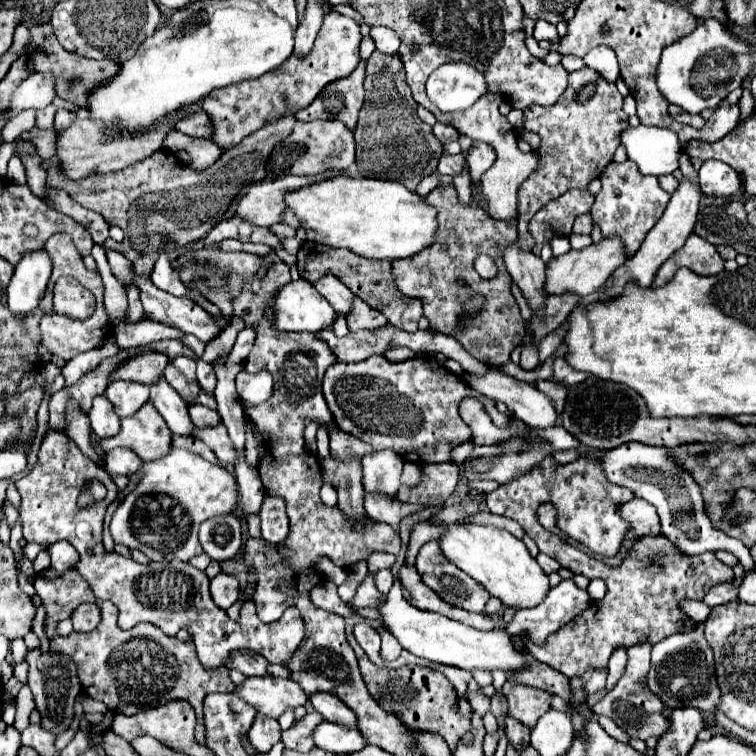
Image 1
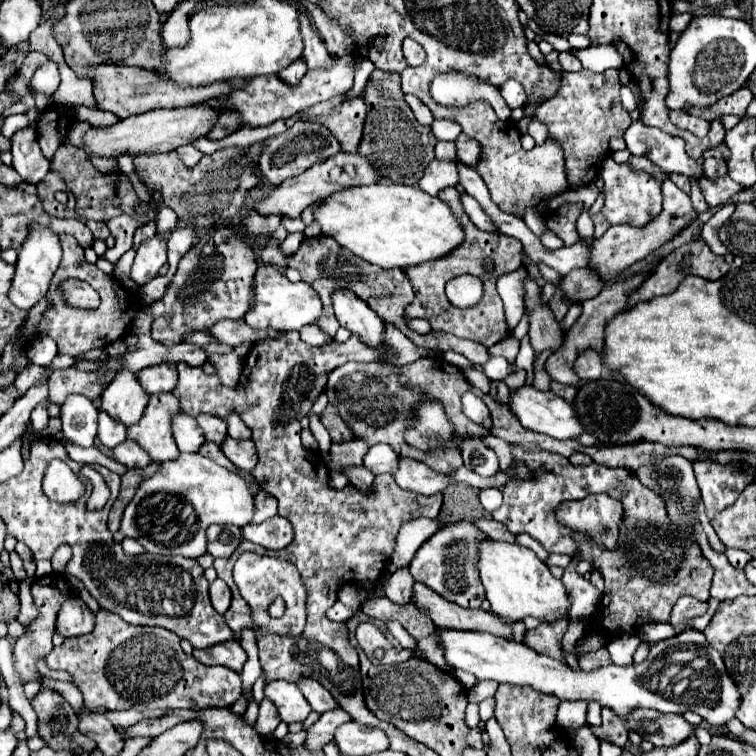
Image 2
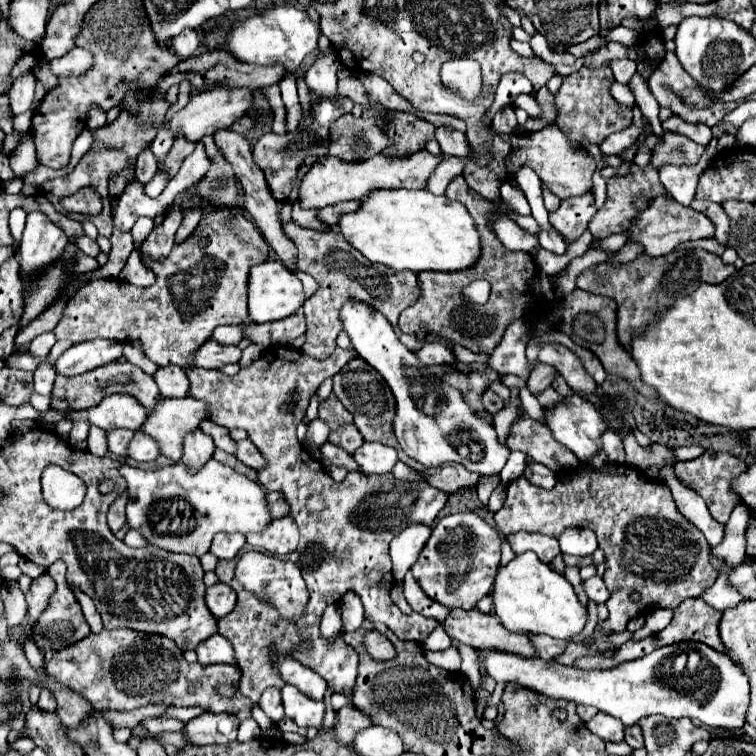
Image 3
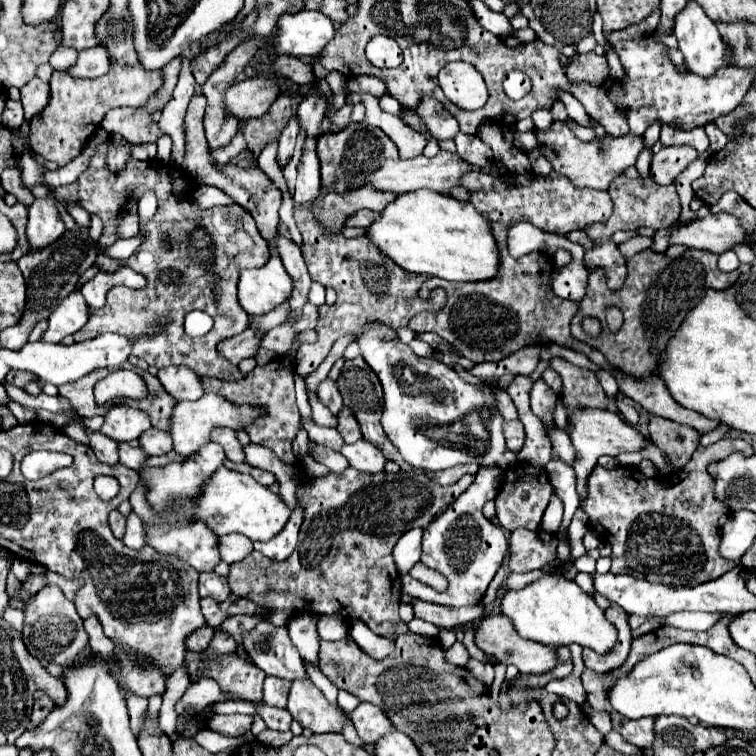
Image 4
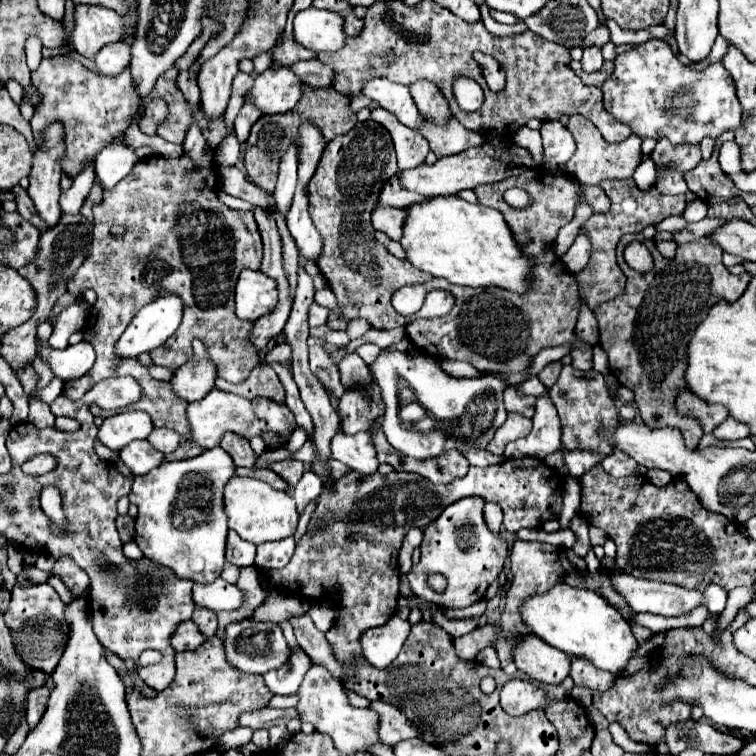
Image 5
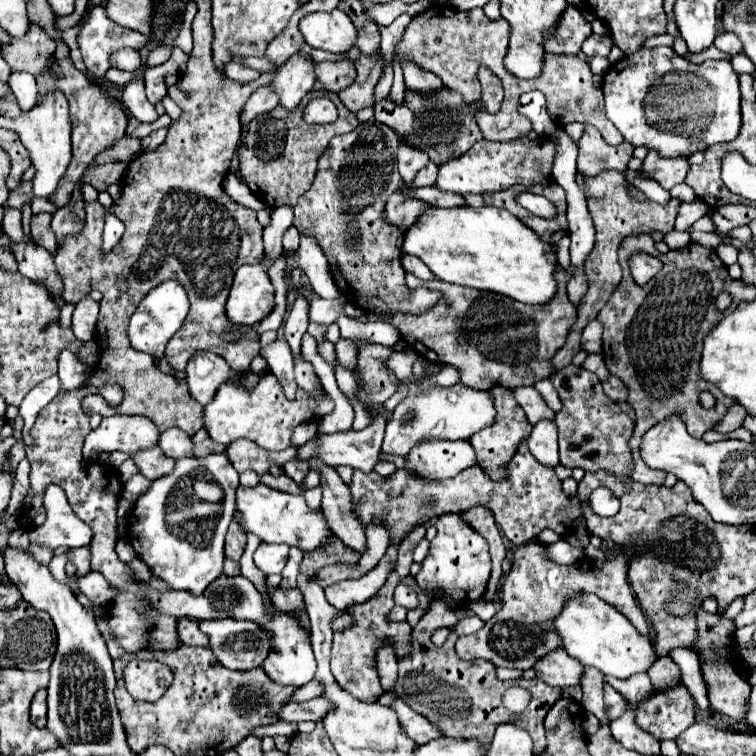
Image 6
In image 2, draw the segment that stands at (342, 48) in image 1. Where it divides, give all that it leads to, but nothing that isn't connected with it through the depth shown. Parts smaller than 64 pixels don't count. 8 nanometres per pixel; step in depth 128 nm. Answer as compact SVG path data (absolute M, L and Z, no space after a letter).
M332 54L334 64L328 68L316 68L316 70L308 70L304 74L304 78L298 84L282 84L282 80L278 76L256 76L252 80L246 80L242 86L234 88L228 96L226 96L226 108L240 114L242 118L242 126L268 126L274 124L280 118L290 118L318 102L324 102L336 94L344 94L352 88L354 82L354 56L336 56Z

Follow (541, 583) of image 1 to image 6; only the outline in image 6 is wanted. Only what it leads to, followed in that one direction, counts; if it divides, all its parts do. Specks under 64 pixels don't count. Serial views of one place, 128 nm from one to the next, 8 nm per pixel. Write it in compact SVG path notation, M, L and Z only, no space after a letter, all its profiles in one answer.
M592 594L568 598L568 602L562 606L562 612L554 618L554 628L562 640L562 648L572 658L576 658L582 666L598 668L606 676L628 678L638 672L648 672L658 658L652 642L640 636L616 608Z

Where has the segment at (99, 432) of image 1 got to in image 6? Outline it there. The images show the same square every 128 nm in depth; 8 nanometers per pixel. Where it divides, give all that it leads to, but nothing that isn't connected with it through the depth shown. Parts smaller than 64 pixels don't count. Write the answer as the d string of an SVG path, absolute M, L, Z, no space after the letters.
M144 448L140 452L132 454L134 464L138 466L140 474L146 476L148 480L156 480L158 476L170 474L174 468L174 460L164 456L164 452L160 448Z

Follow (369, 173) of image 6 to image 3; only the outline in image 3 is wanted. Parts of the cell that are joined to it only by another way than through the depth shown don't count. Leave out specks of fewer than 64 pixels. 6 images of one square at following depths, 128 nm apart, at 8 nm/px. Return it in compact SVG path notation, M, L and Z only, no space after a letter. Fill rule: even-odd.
M352 114L340 116L332 126L330 126L330 156L338 156L340 160L368 160L376 154L380 154L384 148L388 148L392 142L384 136L384 132L378 128L376 120L366 120L366 118L356 118ZM288 222L284 226L284 232L298 248L296 268L300 268L302 272L308 272L318 282L318 290L304 304L304 314L306 314L306 322L308 322L306 342L302 346L304 354L310 354L318 360L324 360L334 352L336 336L343 331L339 317L340 306L348 298L358 298L358 300L370 304L380 314L384 314L388 318L388 322L392 324L400 342L404 346L408 346L410 350L418 350L418 348L422 348L422 344L432 342L446 345L449 348L454 346L452 340L436 336L436 334L427 334L424 342L420 342L414 334L404 334L402 330L398 330L400 312L404 308L408 308L410 304L414 304L420 296L420 288L418 288L418 280L416 280L414 272L394 272L388 266L368 262L360 252L356 252L356 248L352 248L342 238L340 232L306 230L306 228L300 228L296 222Z

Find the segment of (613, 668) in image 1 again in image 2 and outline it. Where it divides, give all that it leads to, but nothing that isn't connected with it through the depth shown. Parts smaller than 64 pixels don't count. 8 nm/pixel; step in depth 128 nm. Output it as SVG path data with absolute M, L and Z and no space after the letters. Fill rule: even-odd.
M618 636L608 644L608 652L612 658L612 664L618 666L630 666L632 664L632 654L636 646L640 644L638 636ZM568 701L560 702L557 715L556 725L559 730L565 733L572 733L576 728L586 724L586 711L590 701Z

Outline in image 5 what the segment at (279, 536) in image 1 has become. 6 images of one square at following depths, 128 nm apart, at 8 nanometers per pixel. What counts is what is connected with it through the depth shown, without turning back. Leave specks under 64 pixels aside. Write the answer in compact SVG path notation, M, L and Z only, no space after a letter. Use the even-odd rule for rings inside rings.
M306 470L304 476L300 478L298 486L294 488L294 500L298 514L302 514L304 508L308 506L308 502L318 498L320 492L322 492L322 478L318 474ZM288 536L280 542L268 542L258 546L256 566L258 568L284 568L294 552L294 536Z

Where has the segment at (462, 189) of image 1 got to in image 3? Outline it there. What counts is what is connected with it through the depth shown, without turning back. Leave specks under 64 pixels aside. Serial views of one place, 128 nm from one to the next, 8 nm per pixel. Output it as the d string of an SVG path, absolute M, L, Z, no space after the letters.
M494 216L492 230L502 240L502 244L512 251L524 251L529 253L539 246L538 238L534 234L528 234L522 230L516 222L512 222L508 216Z

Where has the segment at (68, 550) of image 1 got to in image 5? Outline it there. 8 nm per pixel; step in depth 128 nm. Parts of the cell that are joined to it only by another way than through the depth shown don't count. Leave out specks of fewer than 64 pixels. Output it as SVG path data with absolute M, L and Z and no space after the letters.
M50 584L36 586L14 586L10 612L4 614L6 626L12 632L14 648L22 660L32 670L42 670L52 674L60 656L64 654L64 644L68 644L68 620L64 620L64 602Z

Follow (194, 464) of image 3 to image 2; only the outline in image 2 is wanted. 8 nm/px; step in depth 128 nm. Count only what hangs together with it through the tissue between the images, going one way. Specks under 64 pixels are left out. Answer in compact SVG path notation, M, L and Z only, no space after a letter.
M186 412L172 414L172 432L180 452L198 452L206 440L202 428L196 424L196 418L188 416Z

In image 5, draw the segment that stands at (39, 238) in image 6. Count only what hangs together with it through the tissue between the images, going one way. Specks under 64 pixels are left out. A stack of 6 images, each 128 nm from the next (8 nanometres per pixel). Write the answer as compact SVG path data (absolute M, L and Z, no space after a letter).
M14 186L10 192L14 194L14 200L16 200L16 204L18 204L18 212L20 212L28 222L32 222L40 232L44 232L44 230L46 230L46 224L38 218L36 210L34 210L34 204L32 204L32 200L30 200L30 196L28 196L28 192L26 192L22 186Z

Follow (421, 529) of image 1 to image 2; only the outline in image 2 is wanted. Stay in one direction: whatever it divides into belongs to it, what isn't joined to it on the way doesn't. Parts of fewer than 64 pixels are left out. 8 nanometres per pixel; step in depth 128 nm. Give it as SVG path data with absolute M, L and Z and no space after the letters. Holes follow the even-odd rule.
M476 518L472 520L472 524L482 530L486 536L490 538L498 538L498 540L506 540L506 542L514 542L516 534L512 534L504 524L496 522L496 520L486 520L486 518ZM406 566L406 568L400 568L398 572L394 572L388 578L388 582L384 584L384 592L392 602L406 604L406 602L410 602L412 584L414 584L414 580L412 580L412 574L410 574L410 566Z

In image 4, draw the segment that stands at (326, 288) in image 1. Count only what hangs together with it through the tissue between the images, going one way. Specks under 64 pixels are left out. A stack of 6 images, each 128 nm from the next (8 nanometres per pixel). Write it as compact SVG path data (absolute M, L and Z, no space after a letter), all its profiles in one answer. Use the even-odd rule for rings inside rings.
M364 324L356 342L360 344L364 360L376 372L384 388L382 428L410 466L440 472L444 468L470 462L480 466L498 466L500 470L516 464L516 454L506 448L502 416L494 402L494 388L486 394L458 378L450 366L434 358L416 356L386 324ZM478 410L480 422L458 422ZM422 426L434 430L422 430Z

